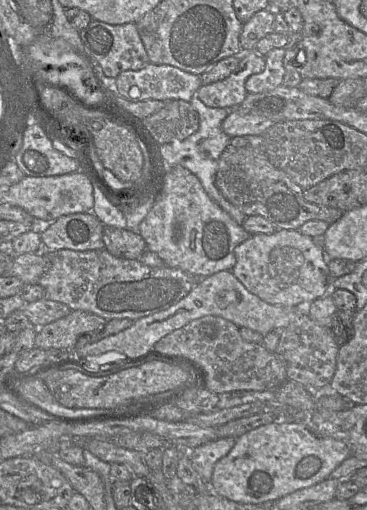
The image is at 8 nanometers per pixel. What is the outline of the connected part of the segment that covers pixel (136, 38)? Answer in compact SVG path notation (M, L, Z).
M92 18L79 32L87 54L107 77L116 78L123 71L139 70L150 63L135 22L109 24Z

